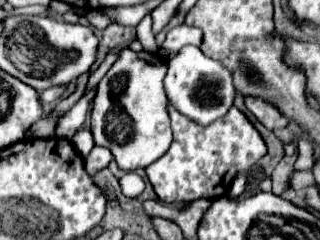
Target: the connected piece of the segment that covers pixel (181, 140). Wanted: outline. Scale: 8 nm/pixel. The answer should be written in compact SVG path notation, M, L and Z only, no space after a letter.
M171 107L169 115L173 127L173 143L161 159L145 169L153 191L163 203L189 203L201 197L219 199L227 195L227 189L237 173L251 173L257 161L267 153L261 135L237 107L231 107L225 117L213 121L207 127L179 117L179 113L175 113Z

